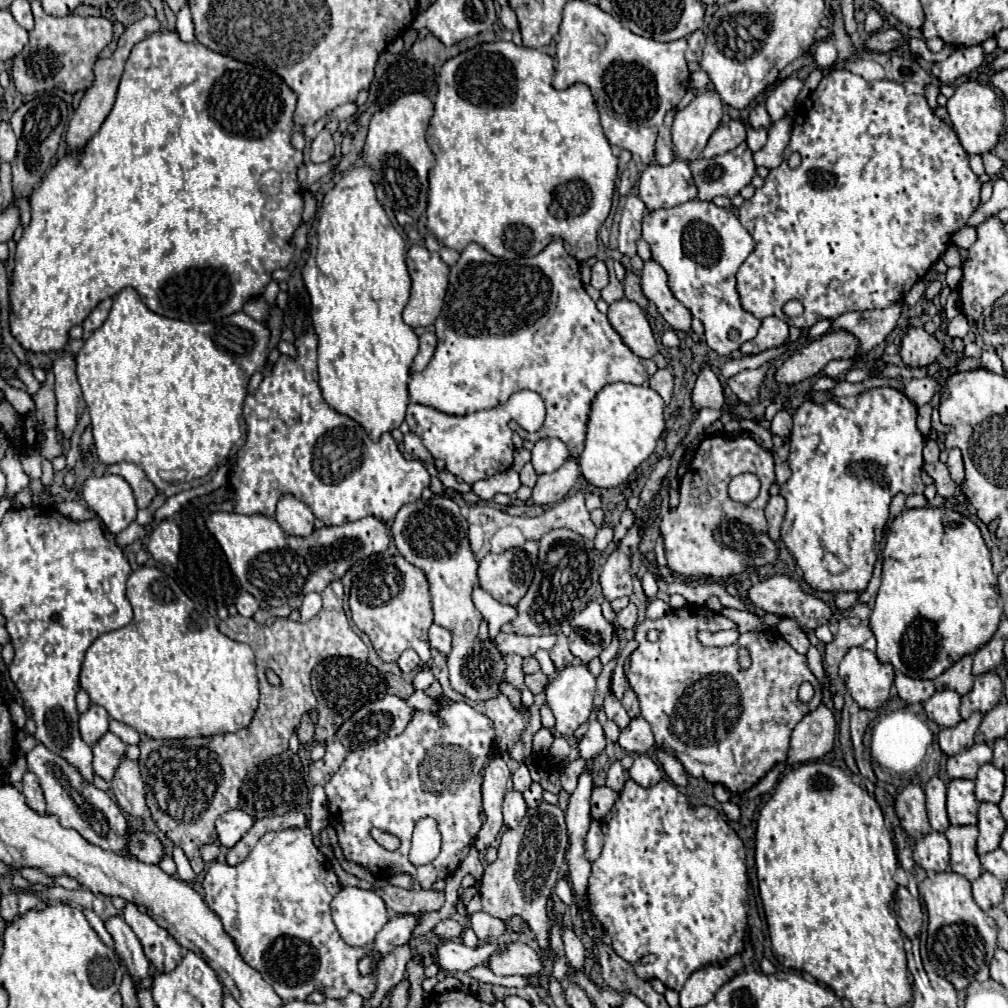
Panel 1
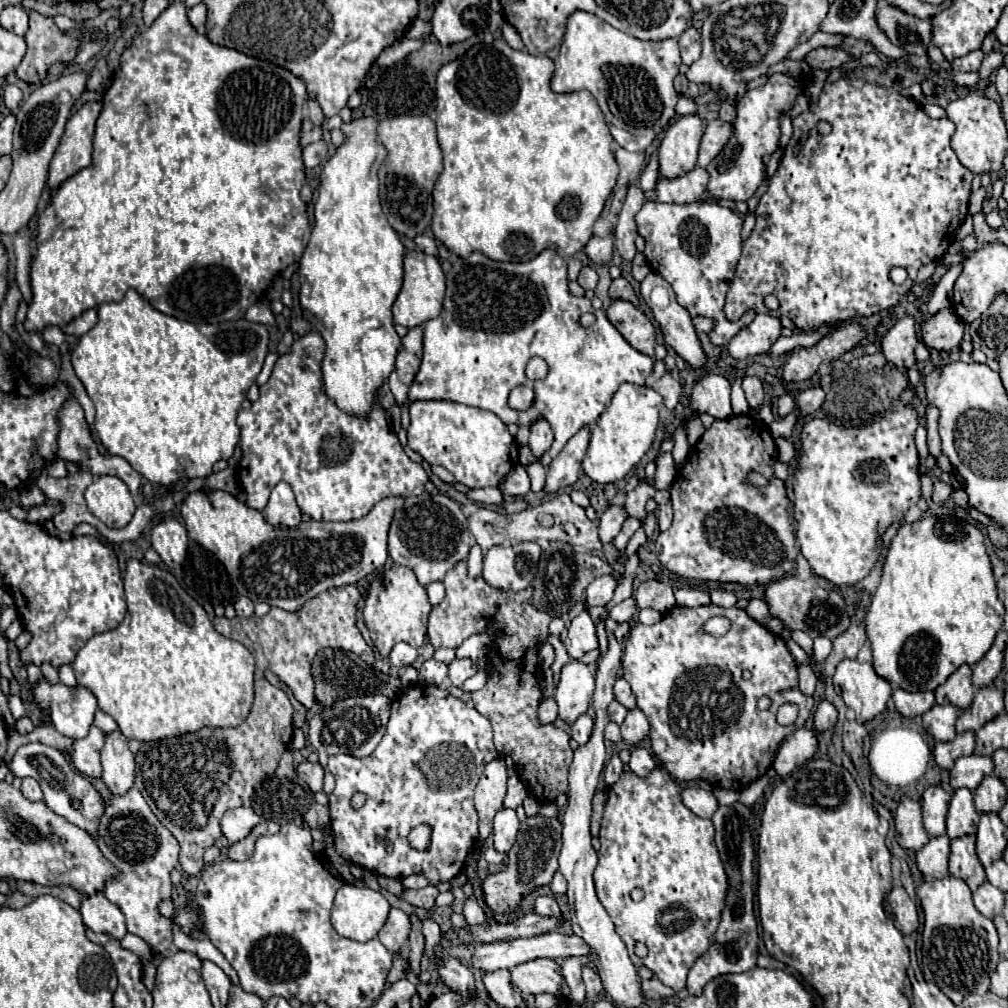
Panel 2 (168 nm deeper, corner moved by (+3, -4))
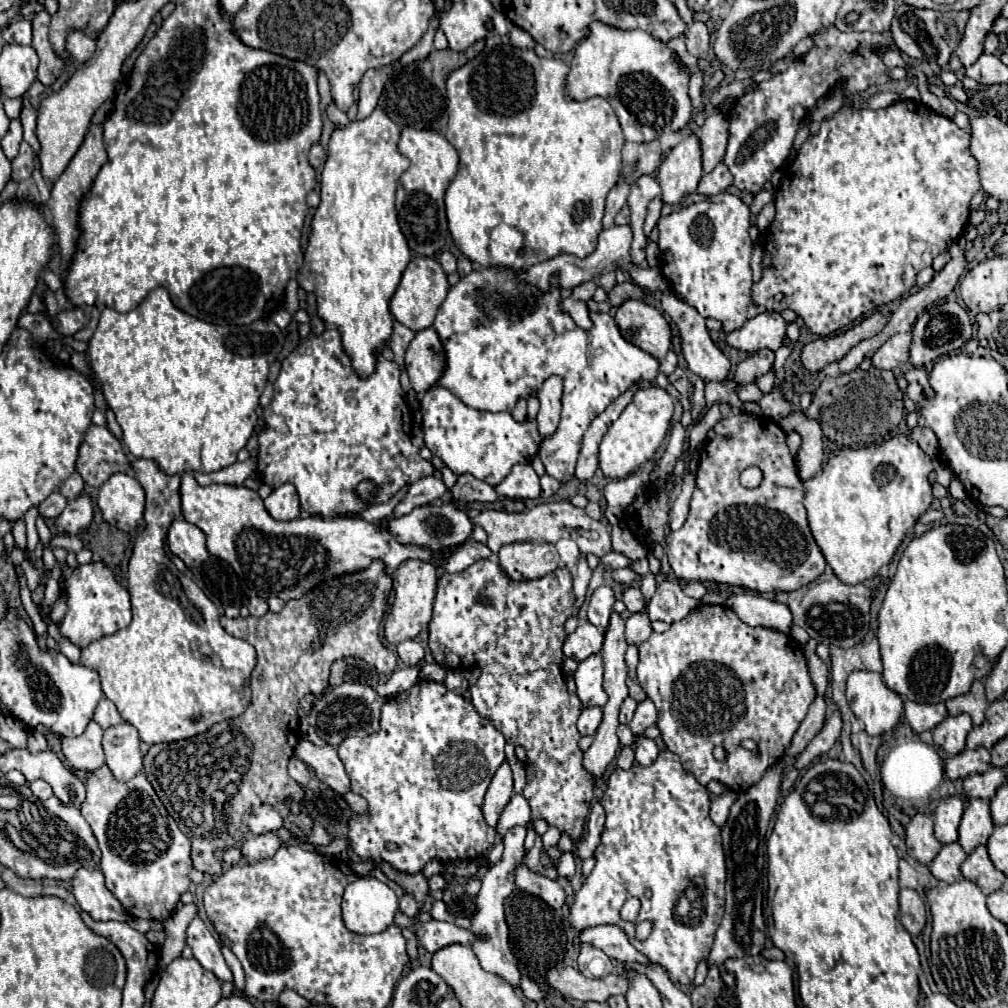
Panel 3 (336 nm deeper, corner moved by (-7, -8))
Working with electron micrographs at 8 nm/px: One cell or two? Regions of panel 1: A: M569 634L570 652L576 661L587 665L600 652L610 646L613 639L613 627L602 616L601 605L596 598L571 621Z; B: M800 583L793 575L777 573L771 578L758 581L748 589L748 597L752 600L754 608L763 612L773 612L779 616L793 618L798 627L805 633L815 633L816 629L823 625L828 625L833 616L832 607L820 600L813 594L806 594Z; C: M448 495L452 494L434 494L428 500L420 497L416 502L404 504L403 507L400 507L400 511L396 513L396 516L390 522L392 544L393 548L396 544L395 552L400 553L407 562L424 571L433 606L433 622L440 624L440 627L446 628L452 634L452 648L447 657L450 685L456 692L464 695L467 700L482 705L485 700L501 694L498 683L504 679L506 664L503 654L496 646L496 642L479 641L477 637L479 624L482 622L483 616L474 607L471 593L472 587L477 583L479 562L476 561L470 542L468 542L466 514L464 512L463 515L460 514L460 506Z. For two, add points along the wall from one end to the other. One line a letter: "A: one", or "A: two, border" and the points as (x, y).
A: one
B: one
C: one

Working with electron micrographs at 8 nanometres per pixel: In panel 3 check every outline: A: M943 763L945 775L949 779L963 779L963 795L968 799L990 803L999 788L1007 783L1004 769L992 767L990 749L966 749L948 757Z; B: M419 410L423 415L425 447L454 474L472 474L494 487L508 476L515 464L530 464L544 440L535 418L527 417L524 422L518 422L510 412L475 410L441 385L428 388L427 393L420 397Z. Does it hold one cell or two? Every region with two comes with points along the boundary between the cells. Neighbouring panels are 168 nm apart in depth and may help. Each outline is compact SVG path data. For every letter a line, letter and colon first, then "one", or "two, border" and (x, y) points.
A: two, border (991, 766), (987, 771), (971, 773), (963, 779)
B: one

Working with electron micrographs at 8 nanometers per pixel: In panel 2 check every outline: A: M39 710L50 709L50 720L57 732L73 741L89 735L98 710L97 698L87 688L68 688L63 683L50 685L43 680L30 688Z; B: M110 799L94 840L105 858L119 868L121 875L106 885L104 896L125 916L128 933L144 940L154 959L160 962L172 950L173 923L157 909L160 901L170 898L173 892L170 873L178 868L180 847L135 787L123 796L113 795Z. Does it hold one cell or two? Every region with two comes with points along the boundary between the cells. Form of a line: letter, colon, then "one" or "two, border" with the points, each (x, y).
A: one
B: one

